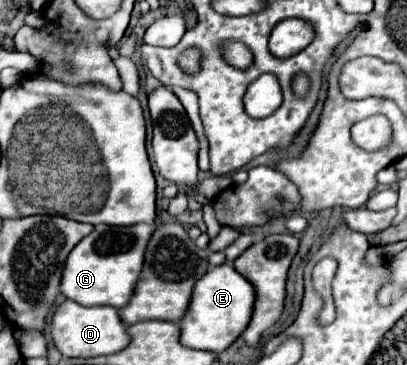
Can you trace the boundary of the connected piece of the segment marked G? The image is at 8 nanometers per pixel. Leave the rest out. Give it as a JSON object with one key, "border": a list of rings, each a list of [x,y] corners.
{"border":[[[137,223],[131,227],[95,225],[95,229],[77,243],[77,247],[69,253],[65,261],[59,287],[61,295],[85,307],[93,305],[111,305],[117,309],[123,307],[129,301],[137,277],[141,273],[143,253],[153,229],[155,227],[147,223]]]}

